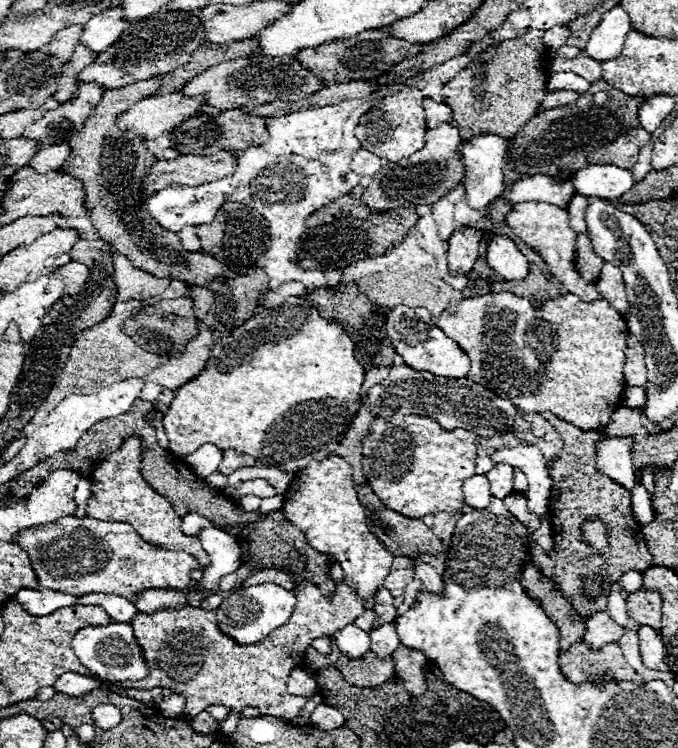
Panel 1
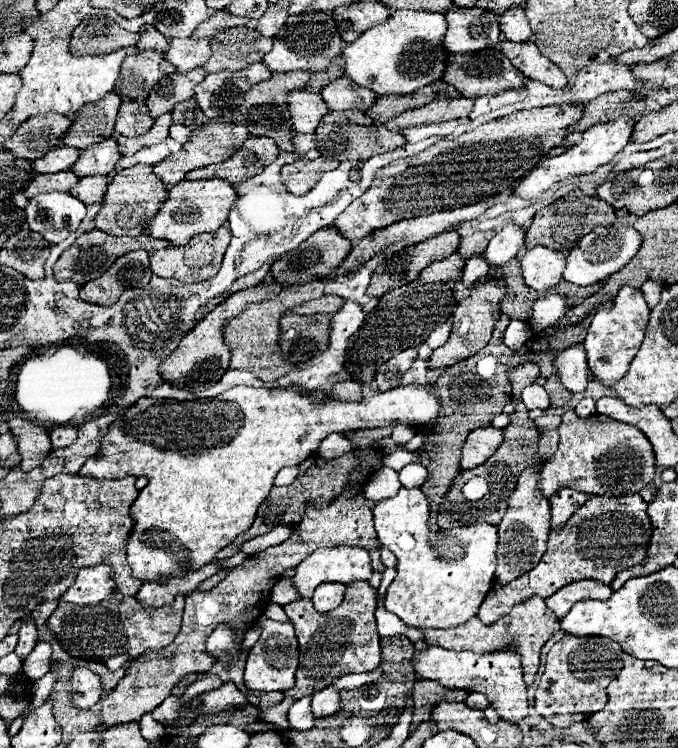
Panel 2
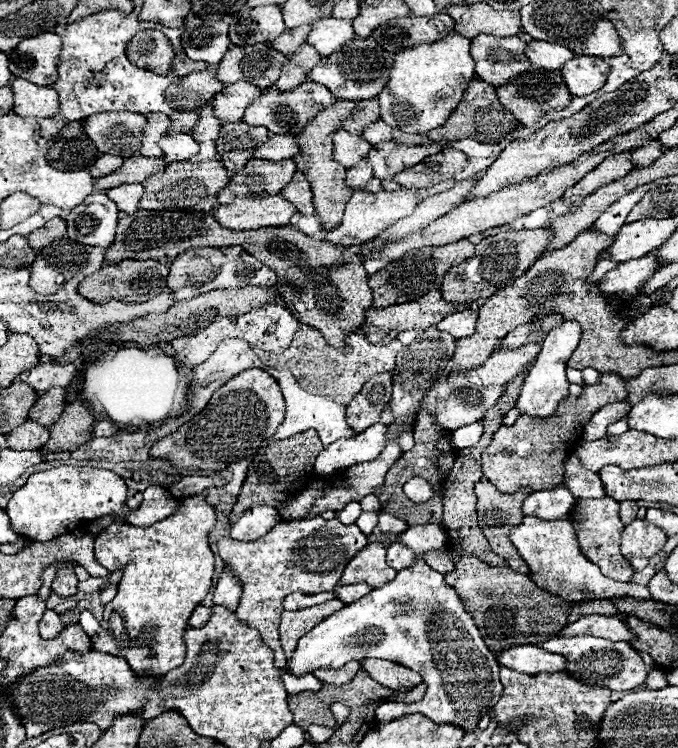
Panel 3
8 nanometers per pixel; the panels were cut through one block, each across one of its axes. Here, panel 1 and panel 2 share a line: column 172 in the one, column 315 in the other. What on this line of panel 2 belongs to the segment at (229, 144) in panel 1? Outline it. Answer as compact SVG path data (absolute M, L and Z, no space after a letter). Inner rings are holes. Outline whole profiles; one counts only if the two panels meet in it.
M320 122L314 136L316 136L314 138L316 140L316 150L324 158L332 158L332 160L338 160L338 162L368 160L368 156L376 156L380 152L390 152L390 150L396 150L396 148L406 144L404 136L388 130L384 124L360 126L360 124L324 124L324 122Z

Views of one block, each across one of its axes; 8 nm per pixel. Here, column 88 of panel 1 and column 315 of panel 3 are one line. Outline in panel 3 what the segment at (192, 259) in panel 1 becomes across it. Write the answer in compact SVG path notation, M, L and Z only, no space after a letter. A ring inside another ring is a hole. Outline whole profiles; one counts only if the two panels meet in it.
M338 100L336 104L332 104L330 108L320 110L308 124L306 128L294 136L296 144L298 144L298 154L294 158L296 168L302 170L308 178L308 182L312 184L312 194L314 194L314 208L316 208L316 216L320 220L322 230L330 230L340 226L344 208L352 196L352 190L346 186L346 168L340 166L334 156L332 156L332 138L330 134L342 126L342 120L346 120L352 110L356 108L356 104L352 100Z

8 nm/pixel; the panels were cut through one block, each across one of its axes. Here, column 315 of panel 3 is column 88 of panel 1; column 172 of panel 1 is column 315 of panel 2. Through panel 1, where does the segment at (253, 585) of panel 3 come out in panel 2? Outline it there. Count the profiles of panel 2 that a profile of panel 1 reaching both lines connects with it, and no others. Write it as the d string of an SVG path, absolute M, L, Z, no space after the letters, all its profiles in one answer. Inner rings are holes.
M358 546L318 548L300 566L296 566L294 584L304 598L312 598L314 588L324 582L350 584L352 580L370 580L370 554Z

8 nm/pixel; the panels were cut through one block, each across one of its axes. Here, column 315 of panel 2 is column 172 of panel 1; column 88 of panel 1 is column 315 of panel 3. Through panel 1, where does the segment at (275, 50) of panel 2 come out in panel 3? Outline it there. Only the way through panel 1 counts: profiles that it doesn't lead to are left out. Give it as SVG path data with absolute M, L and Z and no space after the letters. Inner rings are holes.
M354 38L342 50L322 56L320 62L308 72L308 80L326 86L340 100L368 100L376 98L388 82L394 54L386 52L372 38Z

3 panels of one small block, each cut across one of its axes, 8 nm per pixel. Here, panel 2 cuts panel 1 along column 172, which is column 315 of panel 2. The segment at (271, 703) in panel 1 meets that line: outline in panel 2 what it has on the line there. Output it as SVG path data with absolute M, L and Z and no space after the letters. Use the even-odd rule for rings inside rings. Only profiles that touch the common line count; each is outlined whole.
M352 582L346 586L346 596L342 600L342 604L326 614L320 614L314 610L312 600L304 598L298 600L296 604L286 604L284 612L290 618L290 622L296 628L296 636L298 636L298 646L300 646L300 664L296 670L296 686L282 692L284 696L294 696L294 698L302 698L308 694L318 692L324 686L334 684L338 678L346 676L346 674L356 674L356 672L370 672L374 668L378 668L380 664L380 636L376 632L376 620L374 620L374 610L376 610L376 590L368 584L368 582Z

